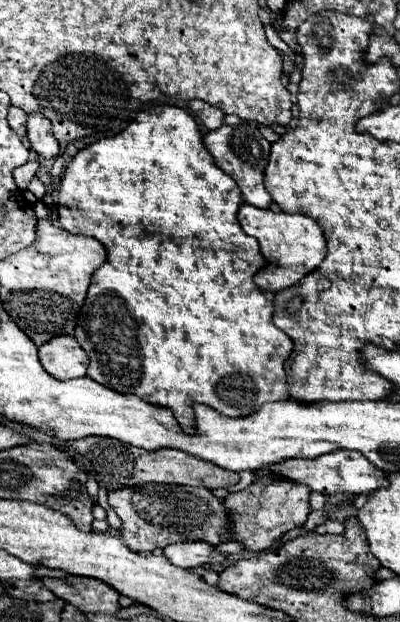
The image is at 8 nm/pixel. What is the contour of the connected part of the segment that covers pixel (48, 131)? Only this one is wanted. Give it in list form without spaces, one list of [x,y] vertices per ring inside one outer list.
[[[34,111],[28,115],[28,141],[32,145],[32,149],[44,157],[44,159],[52,159],[60,153],[60,145],[52,135],[52,123],[50,119],[46,119],[42,113]]]

